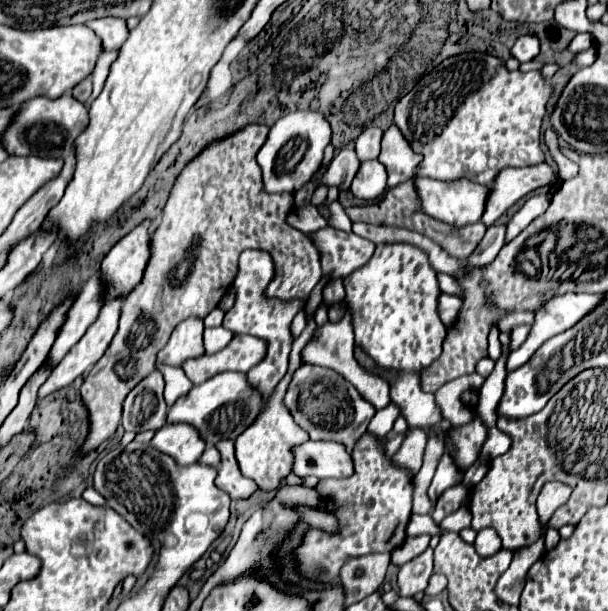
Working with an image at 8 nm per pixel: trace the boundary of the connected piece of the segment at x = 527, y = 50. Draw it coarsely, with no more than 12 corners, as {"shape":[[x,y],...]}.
{"shape":[[530,34],[520,36],[512,46],[518,62],[530,62],[540,52],[540,42]]}

